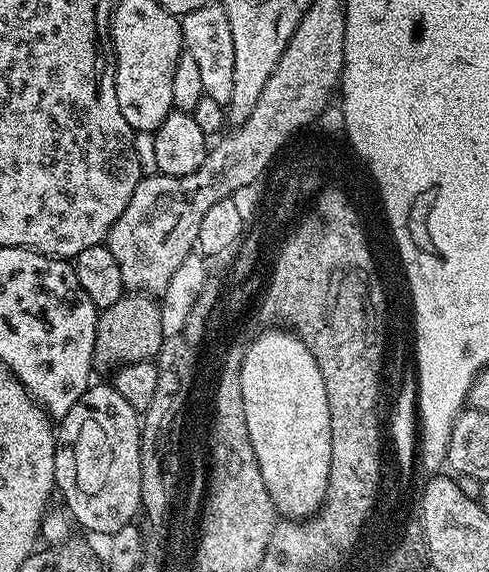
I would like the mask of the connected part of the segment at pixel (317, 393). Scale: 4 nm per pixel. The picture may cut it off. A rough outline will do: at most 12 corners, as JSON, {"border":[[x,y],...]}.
{"border":[[296,334],[244,352],[249,440],[276,511],[327,499],[325,380]]}

